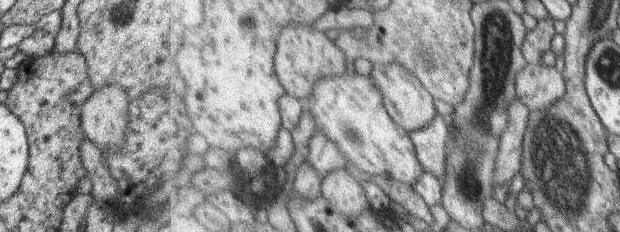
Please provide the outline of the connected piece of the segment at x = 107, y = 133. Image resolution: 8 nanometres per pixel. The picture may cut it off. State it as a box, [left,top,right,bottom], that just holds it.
[79,84,128,154]

